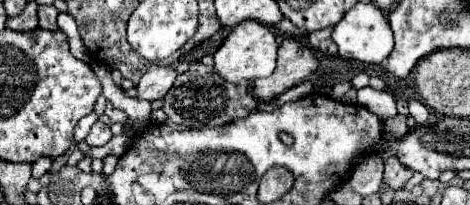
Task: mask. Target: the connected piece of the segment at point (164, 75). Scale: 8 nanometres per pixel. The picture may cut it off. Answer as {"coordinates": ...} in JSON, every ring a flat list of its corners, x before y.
{"coordinates":[[152,65,140,79,140,83,136,85,138,91,138,99,146,99,146,101,154,101,154,99,162,99,170,87,174,85,176,77,180,73,174,67,160,67,160,65]]}

